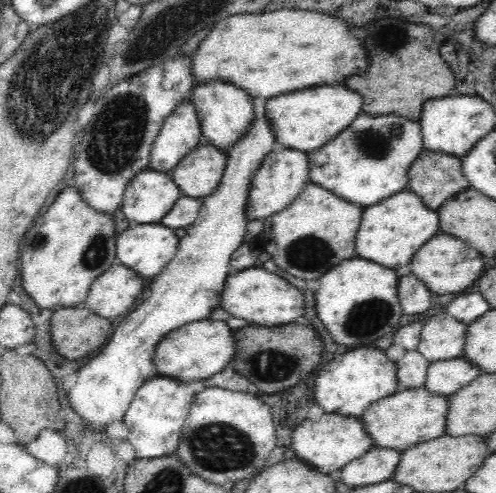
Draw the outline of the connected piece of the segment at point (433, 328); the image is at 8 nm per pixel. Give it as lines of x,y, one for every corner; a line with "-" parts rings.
445,310
431,315
424,320
417,350
429,364
461,358
467,326

